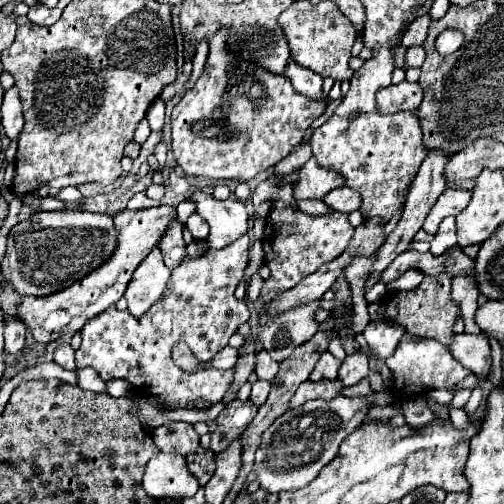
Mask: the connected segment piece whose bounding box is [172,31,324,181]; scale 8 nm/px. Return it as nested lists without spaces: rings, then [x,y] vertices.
[[[220,31],[220,35],[212,37],[204,75],[172,111],[172,151],[178,165],[190,175],[248,181],[290,155],[304,141],[312,121],[322,113],[324,107],[316,107],[312,99],[304,99],[304,95],[300,95],[292,83],[288,83],[288,77],[268,75],[268,71],[260,71],[260,67],[252,67],[252,63],[228,59],[224,31]]]

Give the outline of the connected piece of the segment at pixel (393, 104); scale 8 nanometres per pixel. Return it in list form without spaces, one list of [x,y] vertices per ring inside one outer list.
[[[402,81],[398,85],[390,85],[378,91],[376,103],[380,105],[382,113],[396,113],[396,111],[412,111],[422,103],[424,89],[422,85]]]

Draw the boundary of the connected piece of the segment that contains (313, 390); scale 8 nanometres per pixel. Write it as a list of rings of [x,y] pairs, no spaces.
[[[308,379],[296,389],[294,397],[290,399],[290,407],[298,407],[310,399],[326,399],[326,401],[334,399],[342,393],[342,389],[344,389],[342,379],[332,379],[332,381],[330,379],[324,379],[324,381],[310,381]]]

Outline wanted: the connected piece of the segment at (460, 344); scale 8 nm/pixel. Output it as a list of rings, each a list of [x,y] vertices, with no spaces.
[[[486,333],[452,335],[452,343],[448,345],[448,349],[454,355],[454,359],[460,361],[472,373],[480,377],[488,375],[492,359],[490,359],[490,343],[488,343]]]

